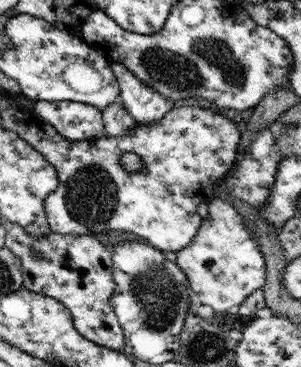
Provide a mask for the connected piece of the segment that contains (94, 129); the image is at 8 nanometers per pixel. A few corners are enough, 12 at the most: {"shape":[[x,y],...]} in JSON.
{"shape":[[42,100],[32,110],[71,142],[106,132],[91,104]]}

